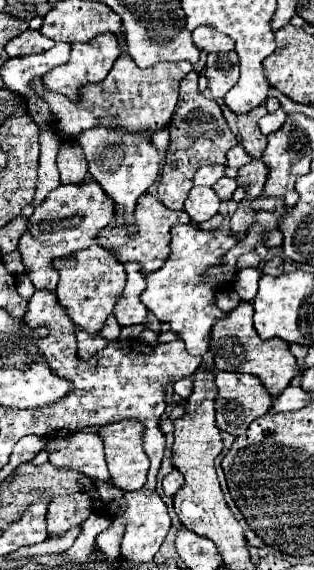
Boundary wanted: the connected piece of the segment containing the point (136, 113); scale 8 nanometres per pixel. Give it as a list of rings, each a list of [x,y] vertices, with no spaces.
[[[123,52],[107,78],[97,84],[85,84],[79,88],[79,100],[69,100],[63,94],[51,92],[45,88],[43,78],[31,80],[31,88],[35,94],[45,100],[51,108],[51,128],[55,134],[61,138],[75,140],[81,132],[93,126],[109,126],[109,128],[121,128],[129,134],[139,134],[139,136],[153,136],[159,130],[165,130],[175,104],[177,104],[177,94],[179,94],[179,82],[185,78],[187,72],[191,72],[193,66],[189,62],[159,62],[151,68],[141,70],[127,52]]]

